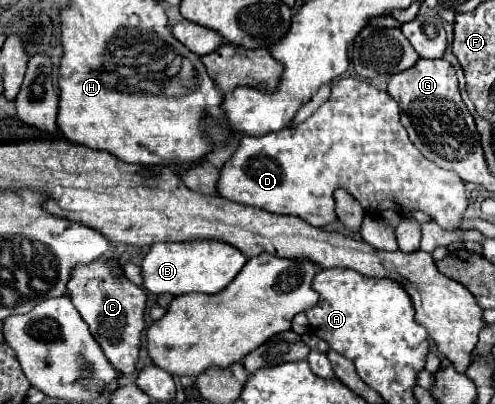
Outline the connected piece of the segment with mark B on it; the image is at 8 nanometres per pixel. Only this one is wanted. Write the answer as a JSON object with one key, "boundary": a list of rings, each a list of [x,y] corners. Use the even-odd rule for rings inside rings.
{"boundary":[[[193,240],[193,242],[159,242],[153,244],[141,262],[143,288],[151,294],[181,296],[189,292],[217,294],[221,292],[245,266],[247,258],[229,244],[219,240]]]}

